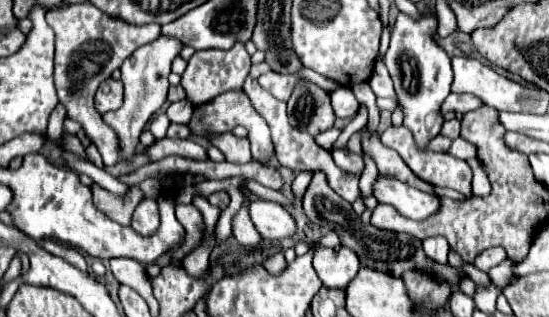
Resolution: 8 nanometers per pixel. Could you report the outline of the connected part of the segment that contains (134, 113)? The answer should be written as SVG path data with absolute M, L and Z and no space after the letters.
M161 34L153 42L139 46L139 50L135 50L135 54L131 54L131 58L127 58L121 66L121 82L125 84L123 106L115 112L103 114L103 120L115 130L121 142L121 154L127 162L135 160L139 136L145 124L149 122L149 118L167 102L167 92L169 92L167 76L171 74L171 64L181 54L181 50L183 50L183 44L179 44L177 38Z

